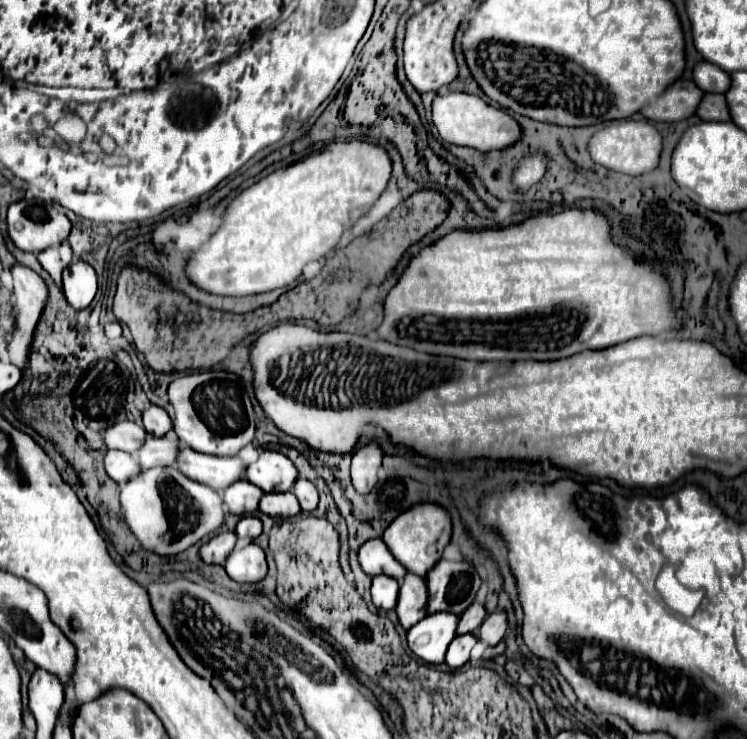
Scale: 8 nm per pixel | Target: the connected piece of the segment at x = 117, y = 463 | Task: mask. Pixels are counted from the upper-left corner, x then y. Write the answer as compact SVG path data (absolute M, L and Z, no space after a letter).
M106 451L104 469L116 483L128 481L128 477L136 477L140 473L134 457L124 451Z

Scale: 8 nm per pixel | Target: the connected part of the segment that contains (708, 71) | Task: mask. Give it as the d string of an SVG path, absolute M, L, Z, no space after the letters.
M700 61L692 69L692 79L702 91L714 91L714 93L724 93L730 83L730 75L722 71L718 65Z

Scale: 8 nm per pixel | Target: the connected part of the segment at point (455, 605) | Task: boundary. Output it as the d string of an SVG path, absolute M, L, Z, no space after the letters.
M440 559L426 575L428 583L428 615L450 611L462 615L480 589L480 577L464 561Z

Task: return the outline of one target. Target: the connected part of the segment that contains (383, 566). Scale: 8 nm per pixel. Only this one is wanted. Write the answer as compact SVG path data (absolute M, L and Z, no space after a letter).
M370 539L366 541L360 549L358 549L358 563L362 567L362 571L368 577L376 577L376 575L390 575L398 581L402 581L404 577L404 569L398 565L398 561L394 561L390 557L390 551L386 551L386 545L382 539Z

